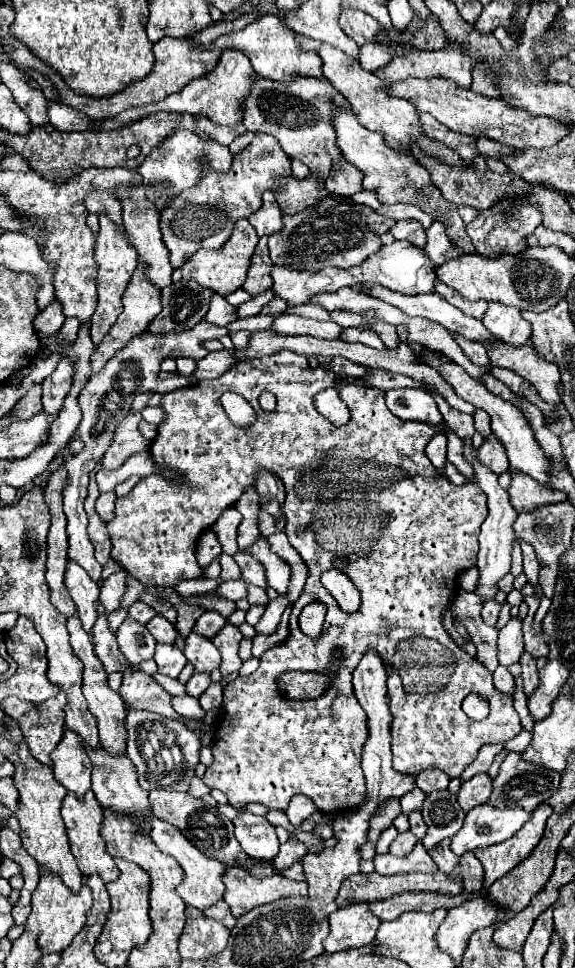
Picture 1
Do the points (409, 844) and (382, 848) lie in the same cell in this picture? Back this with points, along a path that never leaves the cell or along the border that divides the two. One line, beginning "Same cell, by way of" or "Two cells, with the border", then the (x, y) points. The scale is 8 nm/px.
Two cells, with the border (389, 853), (391, 844), (397, 839), (397, 836), (400, 833)

